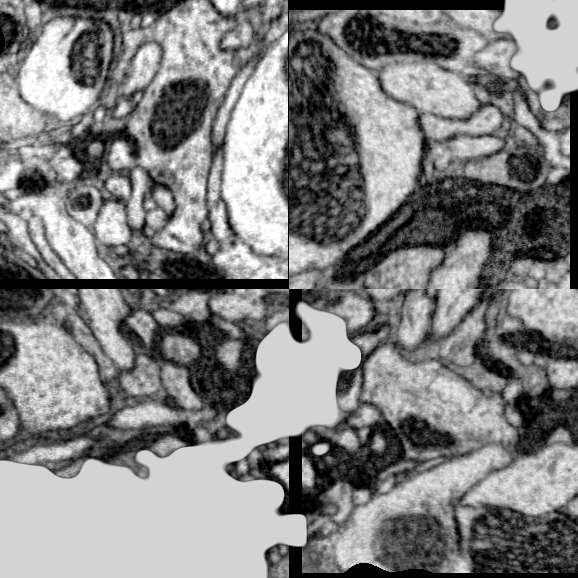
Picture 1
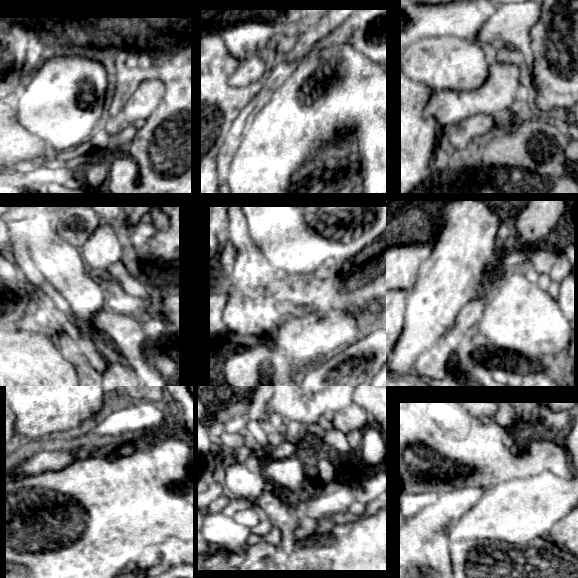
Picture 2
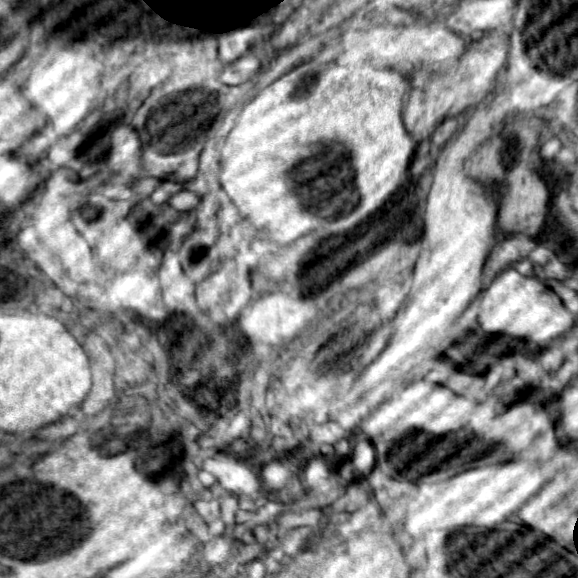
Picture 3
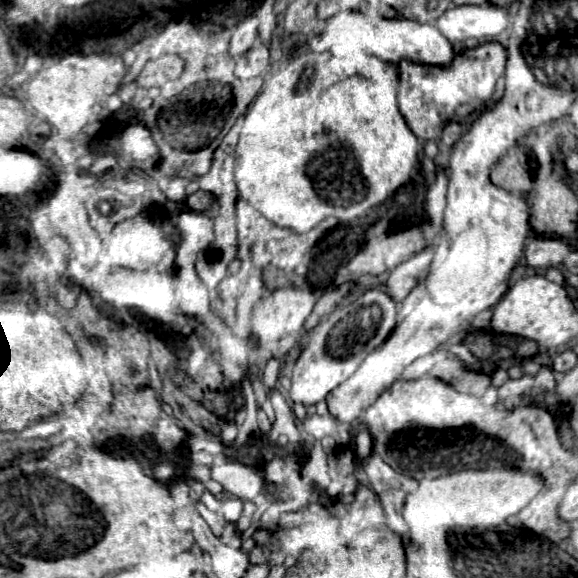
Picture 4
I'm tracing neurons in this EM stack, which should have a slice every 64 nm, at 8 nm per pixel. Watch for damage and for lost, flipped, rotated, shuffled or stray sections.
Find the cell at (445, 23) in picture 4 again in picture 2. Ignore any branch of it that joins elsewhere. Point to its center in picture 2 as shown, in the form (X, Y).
(513, 22)

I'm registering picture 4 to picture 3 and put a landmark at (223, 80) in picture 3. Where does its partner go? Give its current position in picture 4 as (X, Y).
(234, 73)

